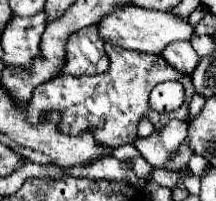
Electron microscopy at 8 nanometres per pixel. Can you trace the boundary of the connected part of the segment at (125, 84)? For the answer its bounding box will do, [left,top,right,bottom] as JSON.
[26,42,192,148]

